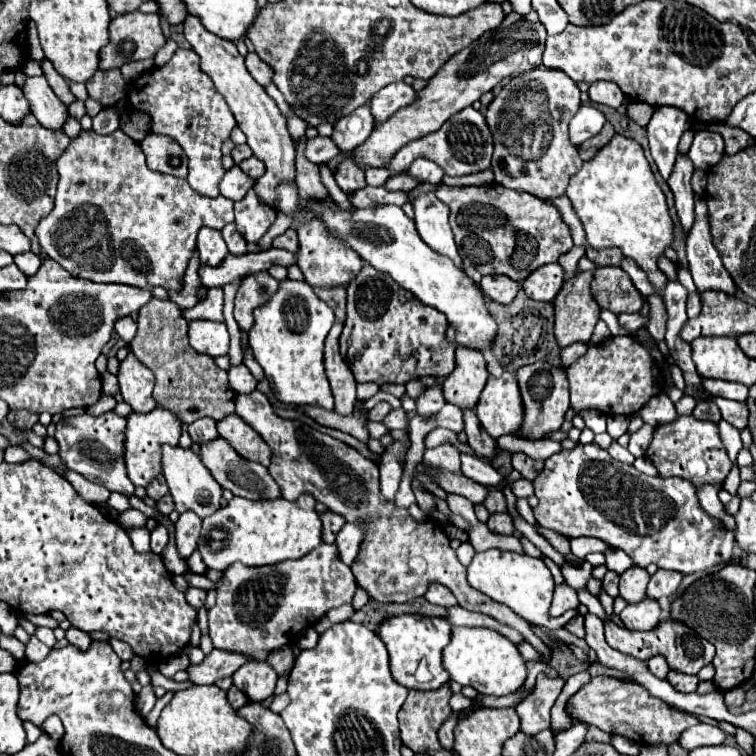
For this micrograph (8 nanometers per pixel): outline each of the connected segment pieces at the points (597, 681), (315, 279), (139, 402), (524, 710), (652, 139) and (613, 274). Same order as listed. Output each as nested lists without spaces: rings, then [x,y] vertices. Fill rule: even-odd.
[[[595,676],[589,684],[585,684],[577,694],[569,700],[569,712],[573,718],[593,724],[609,734],[619,734],[633,740],[639,746],[647,744],[665,744],[677,742],[681,732],[701,722],[697,716],[671,708],[663,700],[651,696],[645,688],[635,682],[611,678],[611,676]]]
[[[313,220],[309,224],[299,224],[297,226],[299,234],[299,252],[297,252],[297,264],[305,276],[305,280],[315,286],[315,288],[347,288],[347,284],[359,274],[361,270],[361,258],[357,252],[351,248],[339,244],[339,240],[331,238],[327,234],[327,228],[319,222]]]
[[[131,352],[127,354],[127,358],[119,366],[117,378],[119,378],[123,400],[131,404],[135,412],[151,412],[157,406],[151,396],[155,376],[151,376],[151,370],[145,364],[141,364],[135,358],[135,354]]]
[[[545,674],[537,676],[537,684],[533,692],[515,706],[521,718],[521,732],[537,734],[551,726],[549,710],[555,704],[559,692],[561,692],[561,678],[553,680],[547,678]]]
[[[671,106],[655,108],[655,114],[647,124],[649,150],[665,180],[673,170],[679,138],[687,128],[691,128],[691,118],[687,118],[687,112]]]
[[[597,268],[591,292],[601,308],[607,308],[615,314],[639,312],[643,308],[643,296],[631,284],[631,278],[623,272],[623,268]]]

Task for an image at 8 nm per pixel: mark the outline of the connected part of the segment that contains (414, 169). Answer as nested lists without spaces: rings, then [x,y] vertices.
[[[417,158],[407,170],[407,174],[419,182],[429,182],[429,184],[439,184],[443,178],[443,170],[435,162],[425,158]]]

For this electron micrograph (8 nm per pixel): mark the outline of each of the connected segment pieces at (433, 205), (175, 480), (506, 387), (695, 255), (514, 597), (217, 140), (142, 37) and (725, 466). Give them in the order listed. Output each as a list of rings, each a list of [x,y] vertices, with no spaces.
[[[433,192],[419,196],[411,202],[415,208],[415,226],[421,240],[435,252],[451,258],[457,268],[463,268],[463,258],[459,256],[451,226],[449,226],[449,208],[437,200]]]
[[[163,444],[161,464],[163,464],[161,474],[165,476],[169,492],[171,492],[173,500],[175,500],[175,510],[179,514],[183,514],[187,510],[193,510],[197,516],[205,518],[205,516],[211,516],[219,508],[223,488],[217,484],[217,480],[211,476],[211,472],[203,466],[203,462],[199,460],[199,456],[193,450]]]
[[[503,372],[499,378],[489,376],[475,412],[493,438],[517,432],[523,424],[523,400],[519,400],[515,376],[511,372]]]
[[[695,196],[695,224],[687,236],[687,260],[689,272],[699,292],[723,290],[735,294],[735,284],[721,264],[721,256],[711,242],[711,224],[707,220],[707,202],[703,196]]]
[[[497,548],[477,552],[467,566],[467,582],[493,598],[495,602],[507,604],[515,614],[521,618],[529,620],[535,626],[547,626],[547,628],[561,628],[565,622],[569,622],[573,617],[578,615],[577,609],[568,610],[568,616],[549,618],[549,606],[553,598],[553,588],[555,582],[551,578],[549,568],[539,562],[539,558],[531,558],[527,554],[517,554],[517,552],[503,552]]]
[[[179,48],[163,68],[149,70],[137,78],[129,86],[127,96],[129,110],[145,112],[151,116],[151,132],[167,134],[181,144],[189,158],[187,182],[191,188],[203,196],[219,196],[219,182],[225,174],[221,164],[221,144],[229,138],[237,122],[223,96],[215,90],[211,78],[201,72],[199,56],[195,50]]]
[[[131,12],[131,14],[121,14],[115,16],[109,24],[109,44],[103,48],[103,52],[99,52],[99,68],[107,70],[107,68],[121,68],[127,62],[133,60],[145,60],[145,58],[153,58],[157,54],[157,50],[167,42],[161,24],[159,24],[159,14],[143,14],[143,12]]]
[[[679,416],[669,424],[657,426],[645,456],[655,464],[661,478],[685,478],[691,480],[697,490],[703,484],[721,484],[731,470],[731,460],[719,438],[717,424],[709,420],[697,420],[695,416]]]

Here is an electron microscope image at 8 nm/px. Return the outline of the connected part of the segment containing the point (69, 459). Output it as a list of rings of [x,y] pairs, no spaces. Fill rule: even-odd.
[[[105,412],[101,416],[69,416],[57,422],[55,440],[59,442],[59,456],[67,464],[67,468],[83,474],[87,480],[107,486],[111,492],[133,494],[135,486],[127,478],[125,462],[123,462],[123,430],[125,418],[115,412]]]

